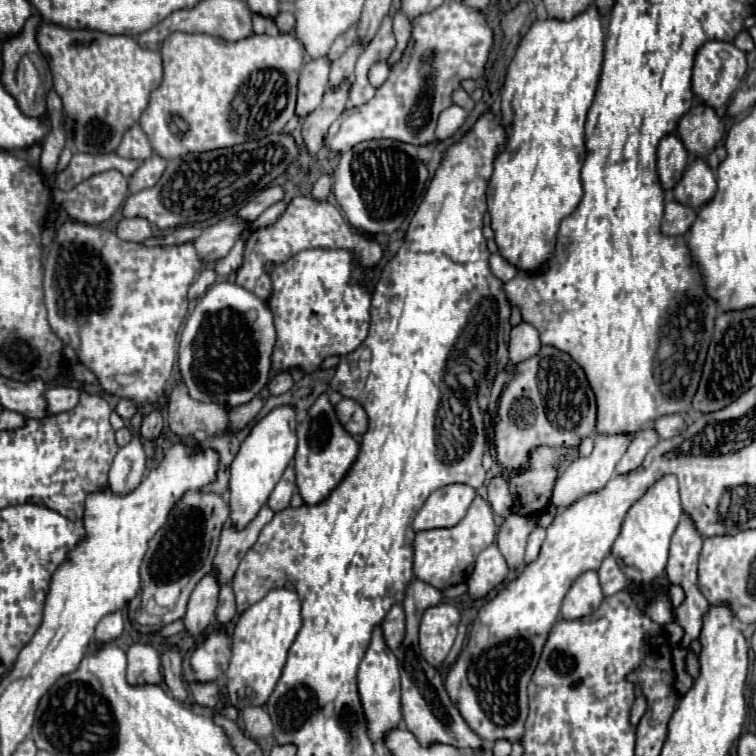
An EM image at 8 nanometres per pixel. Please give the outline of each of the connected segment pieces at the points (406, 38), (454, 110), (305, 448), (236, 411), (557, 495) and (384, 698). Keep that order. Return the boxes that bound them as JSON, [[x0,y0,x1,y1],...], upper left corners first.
[[387,13,413,65],[435,105,467,139],[295,395,359,505],[229,397,263,431],[551,433,635,507],[357,627,403,743]]

